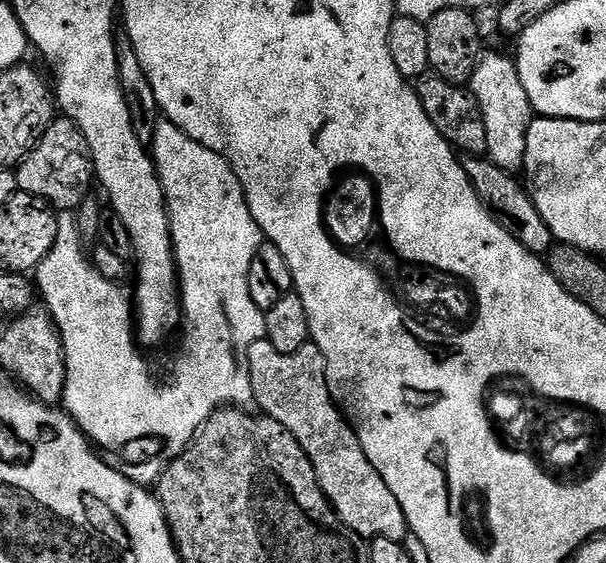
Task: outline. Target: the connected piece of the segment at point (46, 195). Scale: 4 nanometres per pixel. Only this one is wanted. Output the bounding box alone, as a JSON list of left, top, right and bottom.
[17,116,96,212]

